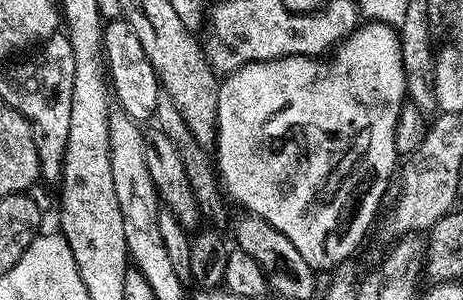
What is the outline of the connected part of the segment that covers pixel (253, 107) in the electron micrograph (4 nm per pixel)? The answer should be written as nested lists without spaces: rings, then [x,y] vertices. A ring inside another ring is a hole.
[[[367,20],[367,21],[364,21],[364,22],[363,22],[363,23],[362,23],[362,24],[360,24],[360,25],[358,25],[358,26],[356,26],[356,28],[355,28],[355,31],[354,31],[354,32],[353,32],[353,33],[351,33],[351,35],[350,35],[350,36],[349,36],[349,37],[347,37],[347,38],[344,38],[344,39],[343,39],[343,41],[342,41],[342,42],[340,42],[340,43],[339,43],[339,45],[338,45],[338,46],[336,46],[336,47],[334,47],[334,50],[333,50],[333,53],[332,53],[332,54],[331,54],[331,55],[330,55],[330,56],[320,56],[320,57],[318,57],[318,58],[310,58],[310,57],[309,57],[309,56],[285,56],[285,57],[284,57],[284,58],[278,58],[278,59],[277,59],[277,60],[269,60],[269,61],[268,61],[268,62],[250,62],[250,63],[249,63],[249,64],[245,64],[245,65],[244,65],[244,66],[240,66],[240,67],[239,67],[239,69],[237,69],[237,70],[233,70],[233,71],[230,71],[230,73],[228,73],[228,74],[227,74],[227,75],[226,75],[226,77],[224,77],[224,78],[223,78],[223,79],[222,79],[222,81],[220,81],[220,83],[219,83],[219,95],[218,95],[218,96],[217,96],[217,124],[218,124],[218,125],[219,125],[219,133],[218,133],[218,134],[216,134],[216,135],[215,135],[215,145],[214,145],[214,147],[213,147],[213,158],[214,158],[214,161],[215,161],[215,162],[216,162],[216,163],[217,163],[217,173],[218,173],[218,175],[219,175],[219,177],[220,177],[220,179],[221,179],[221,186],[222,186],[222,189],[223,189],[223,190],[224,190],[224,191],[226,191],[226,193],[227,193],[227,194],[228,194],[228,195],[229,195],[229,198],[230,198],[230,194],[229,194],[229,193],[231,193],[231,198],[232,198],[232,200],[233,200],[233,201],[235,201],[235,202],[240,202],[240,204],[241,204],[241,205],[243,205],[243,207],[242,207],[242,209],[243,209],[243,210],[244,210],[244,211],[246,211],[246,213],[249,213],[249,214],[255,214],[255,215],[256,215],[256,216],[258,216],[258,218],[260,218],[260,219],[261,219],[261,220],[265,220],[265,221],[266,221],[266,222],[268,222],[268,223],[269,223],[269,224],[273,224],[273,228],[277,228],[277,232],[281,232],[281,233],[282,233],[282,234],[283,234],[283,235],[285,235],[285,236],[286,236],[286,238],[287,238],[287,239],[288,239],[288,240],[289,240],[289,244],[293,244],[293,248],[297,248],[297,252],[301,252],[301,257],[303,257],[303,259],[304,259],[304,260],[305,260],[305,264],[309,264],[309,265],[310,265],[310,266],[311,266],[311,268],[312,268],[312,270],[314,270],[314,271],[316,271],[316,272],[322,272],[322,270],[331,270],[331,269],[332,269],[332,270],[331,270],[331,271],[334,271],[334,270],[335,270],[335,269],[336,269],[336,268],[339,268],[339,267],[335,267],[335,268],[334,268],[334,266],[339,266],[339,265],[341,265],[341,264],[342,264],[342,262],[343,262],[343,261],[345,261],[345,260],[346,260],[346,258],[347,258],[347,257],[349,257],[349,256],[350,256],[350,254],[351,254],[351,253],[353,253],[353,252],[354,252],[354,250],[355,250],[355,249],[357,249],[357,248],[358,248],[358,246],[359,246],[359,245],[361,245],[361,244],[362,244],[362,242],[363,242],[363,237],[365,237],[365,236],[366,236],[366,234],[367,234],[367,232],[368,232],[368,231],[369,231],[369,230],[370,230],[370,228],[371,228],[371,224],[372,224],[372,223],[373,223],[373,222],[374,222],[374,220],[375,220],[375,213],[377,213],[377,212],[378,212],[378,210],[379,210],[379,201],[381,201],[381,200],[382,200],[382,198],[383,198],[383,193],[385,193],[385,192],[386,192],[386,190],[387,190],[387,181],[389,181],[389,180],[390,180],[390,178],[391,178],[391,173],[393,173],[393,172],[394,172],[394,170],[395,170],[395,173],[396,173],[396,170],[397,170],[397,162],[396,162],[396,166],[395,166],[395,161],[397,161],[397,155],[396,155],[396,153],[395,153],[395,129],[396,129],[396,128],[397,128],[397,120],[398,120],[398,119],[399,119],[399,117],[400,117],[400,116],[401,116],[401,108],[402,108],[402,107],[403,107],[403,105],[405,105],[405,103],[406,103],[406,102],[407,102],[407,101],[408,101],[408,97],[407,97],[407,81],[406,81],[406,80],[405,80],[405,72],[404,72],[404,71],[403,71],[403,46],[402,46],[402,45],[401,45],[401,44],[400,44],[400,43],[399,43],[399,32],[398,32],[398,29],[396,29],[396,27],[393,27],[393,26],[386,26],[386,25],[385,25],[385,23],[384,23],[384,22],[372,22],[372,21],[370,21],[370,20]]]

